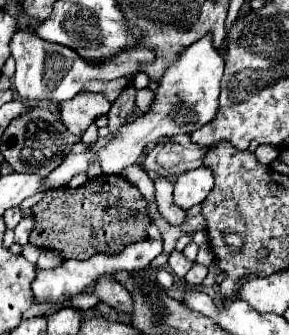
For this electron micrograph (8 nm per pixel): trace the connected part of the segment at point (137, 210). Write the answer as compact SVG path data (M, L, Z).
M101 174L79 188L55 188L31 208L35 226L29 242L43 250L57 250L65 260L87 260L95 254L119 254L125 246L147 238L147 200L123 176Z

